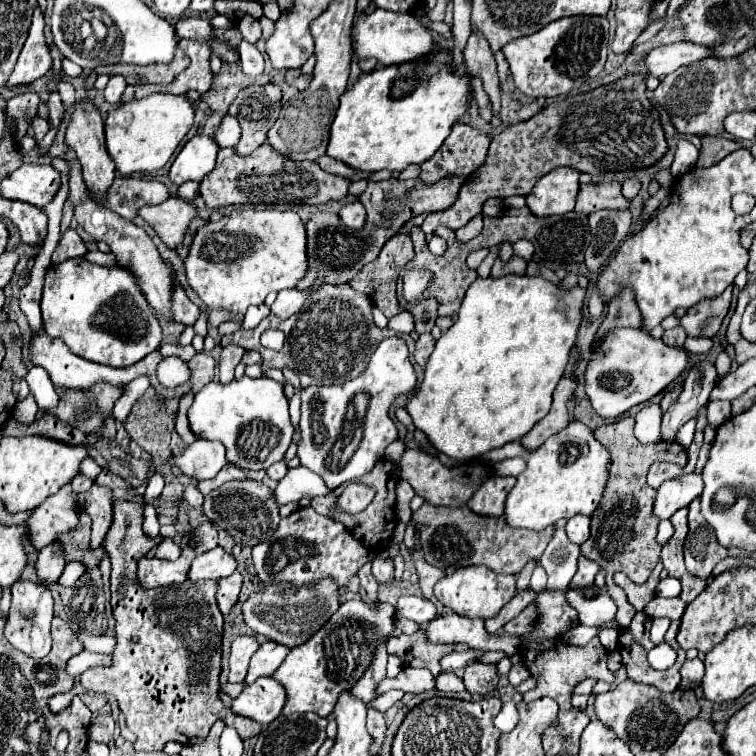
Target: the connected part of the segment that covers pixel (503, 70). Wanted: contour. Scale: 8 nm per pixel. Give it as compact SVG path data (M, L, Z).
M498 51L494 53L495 60L497 63L497 74L500 82L500 87L502 84L506 81L508 75L509 75L509 65L505 59L504 54L502 51Z

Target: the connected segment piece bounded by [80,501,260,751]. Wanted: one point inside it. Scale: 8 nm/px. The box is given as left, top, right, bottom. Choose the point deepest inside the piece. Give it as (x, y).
(166, 682)

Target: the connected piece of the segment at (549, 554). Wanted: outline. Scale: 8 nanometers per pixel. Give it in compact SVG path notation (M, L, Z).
M556 529L552 541L548 543L544 555L538 561L548 573L548 589L560 589L560 591L568 589L568 583L576 573L578 557L580 557L580 545L572 543L566 537L564 529Z

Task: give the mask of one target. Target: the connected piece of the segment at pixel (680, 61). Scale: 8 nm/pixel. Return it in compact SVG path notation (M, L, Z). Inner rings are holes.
M672 43L672 45L662 45L648 51L642 57L642 63L646 65L648 75L664 79L668 73L676 71L676 67L682 67L706 57L712 57L712 51L708 51L708 47L700 47L694 43Z

